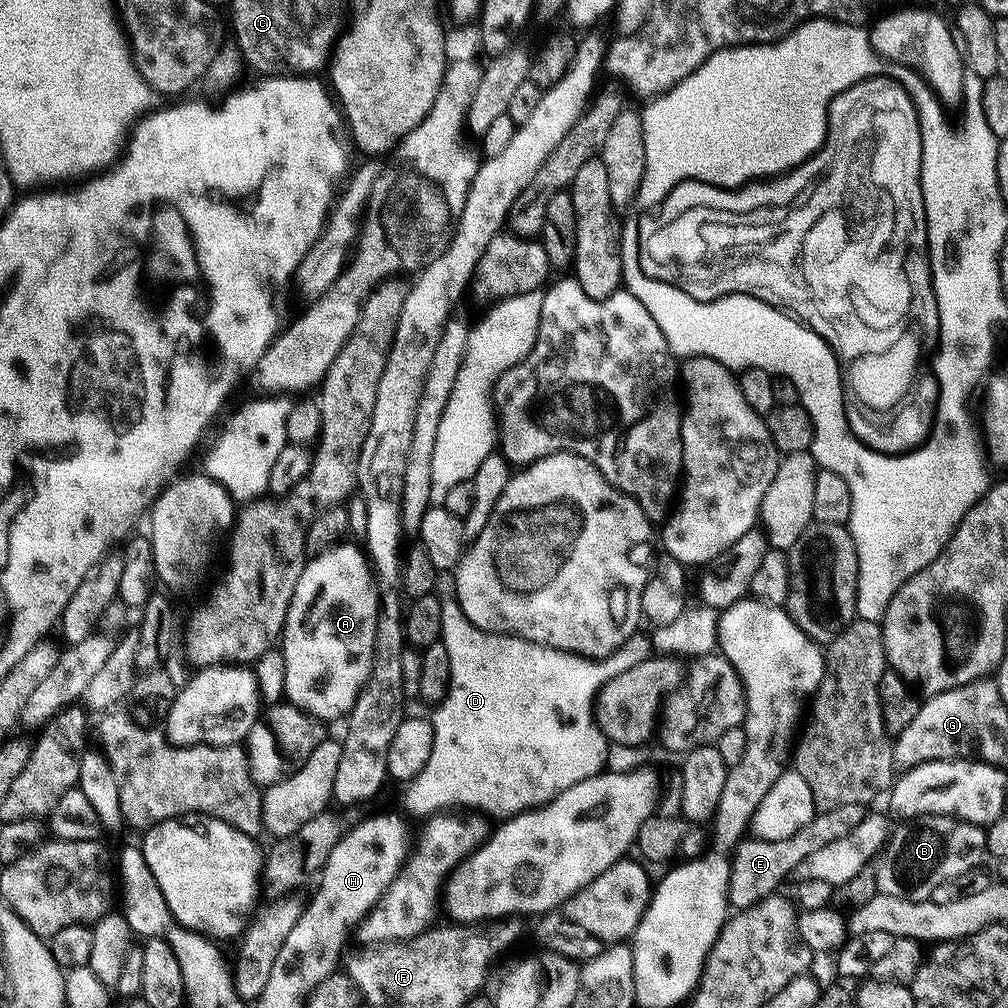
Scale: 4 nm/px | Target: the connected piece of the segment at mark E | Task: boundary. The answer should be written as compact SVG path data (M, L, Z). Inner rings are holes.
M863 804L838 806L834 810L817 811L816 817L810 822L806 822L806 826L802 826L802 830L798 830L798 834L790 834L790 838L781 840L745 838L741 840L730 858L732 869L728 883L729 905L733 909L743 910L773 895L779 889L776 887L787 876L791 877L797 866L806 858L810 858L810 854L814 854L814 850L826 846L826 842L834 842L834 838L849 836L858 826L858 822L862 822L865 814L866 808Z

